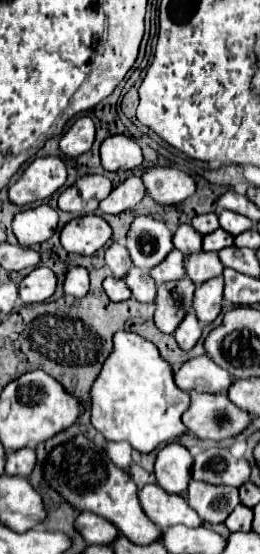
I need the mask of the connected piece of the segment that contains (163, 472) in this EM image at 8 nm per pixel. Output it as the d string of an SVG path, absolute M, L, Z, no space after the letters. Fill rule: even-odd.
M166 444L160 448L154 464L156 482L170 494L180 494L186 490L190 480L192 456L182 444Z

